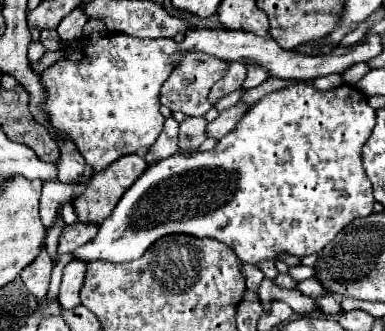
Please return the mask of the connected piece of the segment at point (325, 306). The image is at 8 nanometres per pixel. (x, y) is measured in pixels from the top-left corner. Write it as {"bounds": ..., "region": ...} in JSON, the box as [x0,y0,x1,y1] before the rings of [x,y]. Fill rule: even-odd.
{"bounds":[316,295,342,315],"region":[[[332,295],[318,297],[318,299],[316,299],[316,303],[318,303],[318,307],[322,309],[322,313],[326,313],[326,315],[336,315],[336,313],[340,313],[340,311],[342,311],[342,309],[340,309],[340,303],[338,303]]]}

